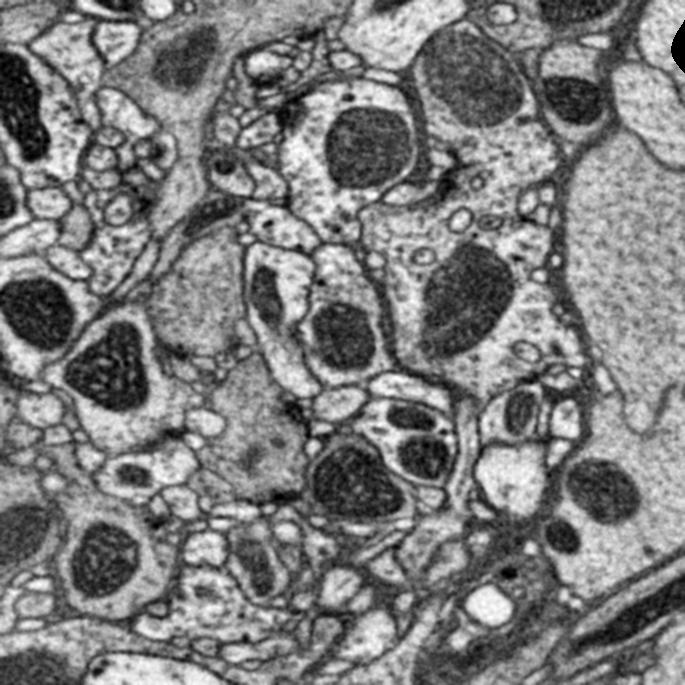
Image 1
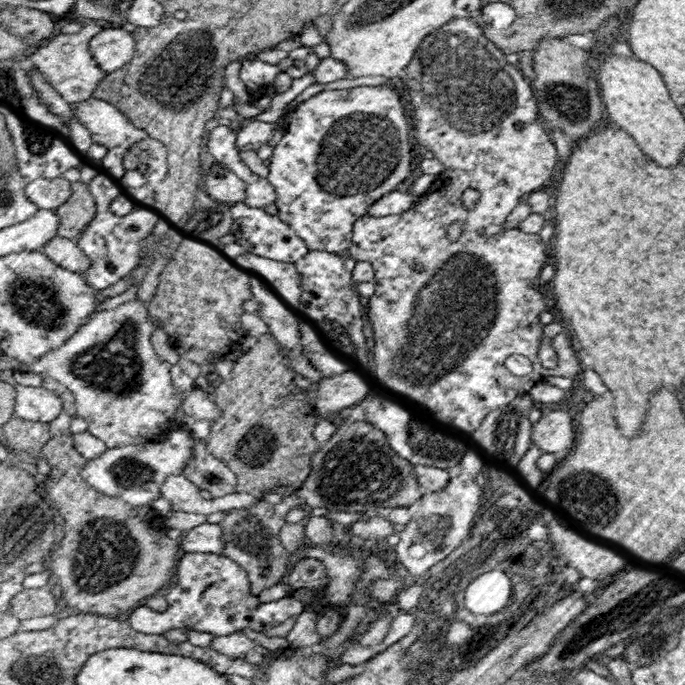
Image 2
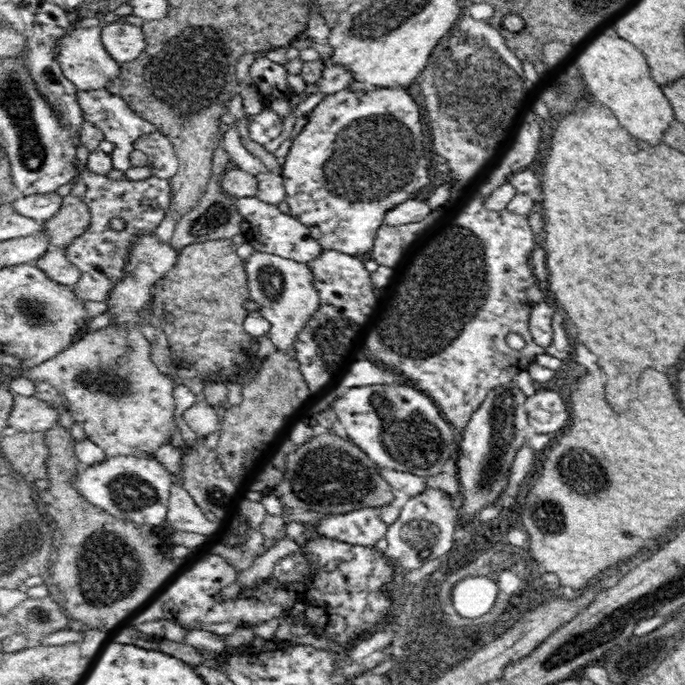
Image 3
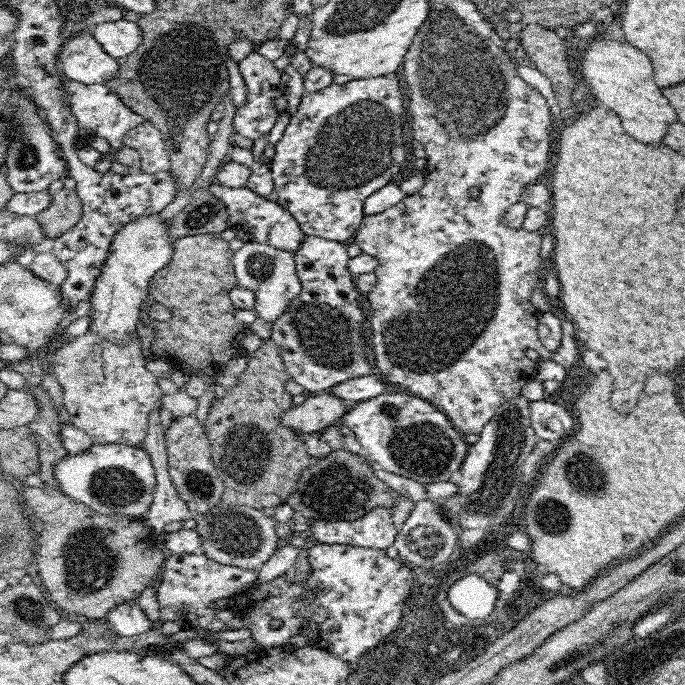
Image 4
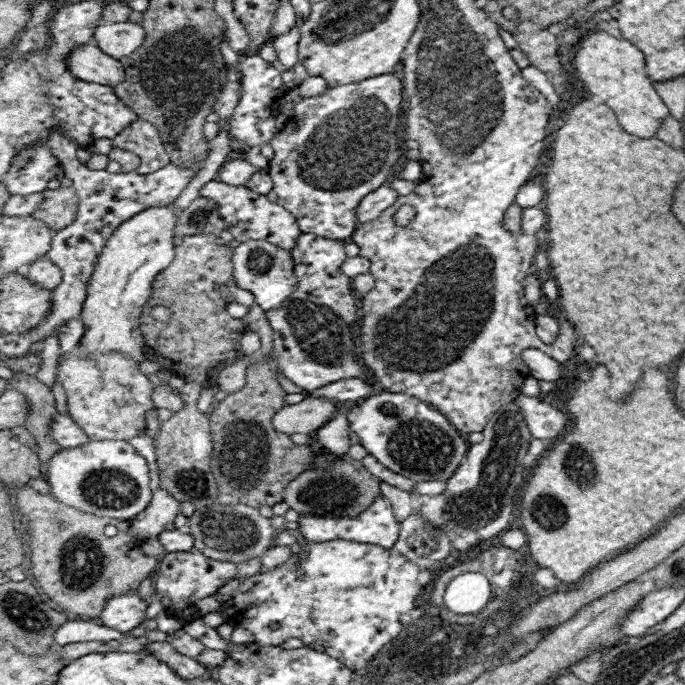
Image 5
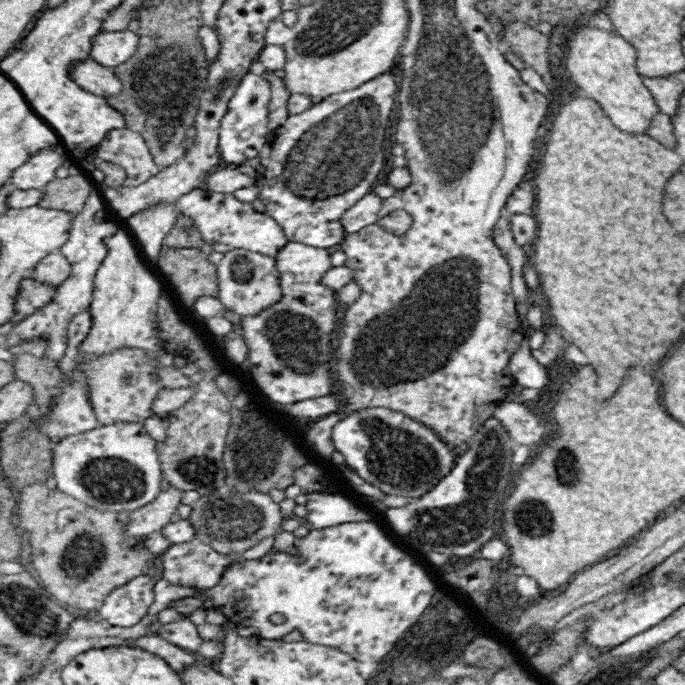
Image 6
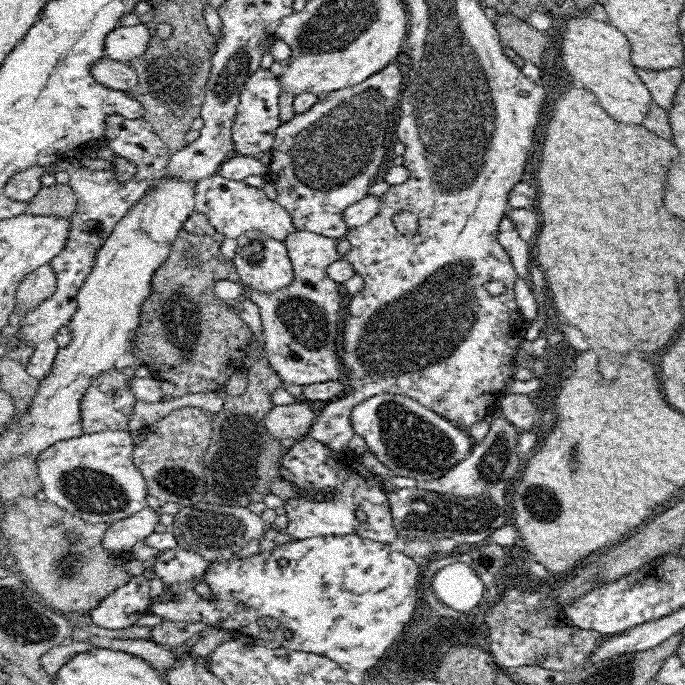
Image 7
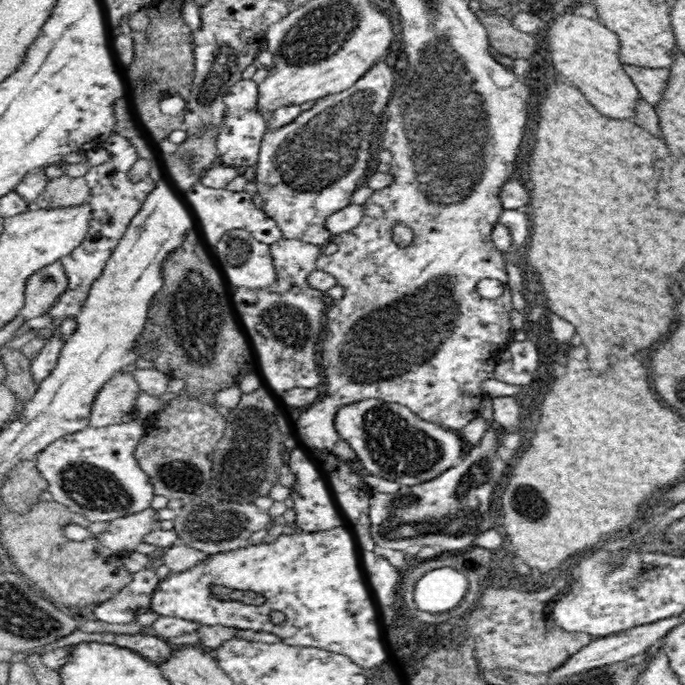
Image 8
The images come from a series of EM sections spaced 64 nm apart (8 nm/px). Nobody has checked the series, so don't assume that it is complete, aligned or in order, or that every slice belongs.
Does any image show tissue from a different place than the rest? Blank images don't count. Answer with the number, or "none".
none

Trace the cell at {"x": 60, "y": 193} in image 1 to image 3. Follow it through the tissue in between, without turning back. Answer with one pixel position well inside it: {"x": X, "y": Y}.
{"x": 41, "y": 206}

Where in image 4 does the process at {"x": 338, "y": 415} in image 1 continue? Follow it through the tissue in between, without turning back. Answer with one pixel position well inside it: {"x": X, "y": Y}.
{"x": 318, "y": 413}

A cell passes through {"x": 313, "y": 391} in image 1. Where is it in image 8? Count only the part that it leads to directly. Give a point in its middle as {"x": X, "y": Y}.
{"x": 249, "y": 265}

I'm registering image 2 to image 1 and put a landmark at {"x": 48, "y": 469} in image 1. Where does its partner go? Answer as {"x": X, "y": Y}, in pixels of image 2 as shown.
{"x": 51, "y": 464}

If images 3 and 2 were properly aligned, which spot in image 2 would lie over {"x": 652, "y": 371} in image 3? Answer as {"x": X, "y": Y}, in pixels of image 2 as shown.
{"x": 656, "y": 386}

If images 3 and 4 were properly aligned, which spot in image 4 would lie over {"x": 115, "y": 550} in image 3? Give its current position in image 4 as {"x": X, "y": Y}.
{"x": 104, "y": 540}

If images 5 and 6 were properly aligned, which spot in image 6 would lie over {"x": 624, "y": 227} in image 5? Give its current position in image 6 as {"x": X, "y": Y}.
{"x": 618, "y": 233}

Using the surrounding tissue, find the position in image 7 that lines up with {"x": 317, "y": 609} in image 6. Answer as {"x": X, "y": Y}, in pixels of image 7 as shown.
{"x": 308, "y": 617}

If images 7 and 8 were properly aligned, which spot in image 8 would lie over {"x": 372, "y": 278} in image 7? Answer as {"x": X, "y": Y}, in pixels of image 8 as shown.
{"x": 362, "y": 282}

